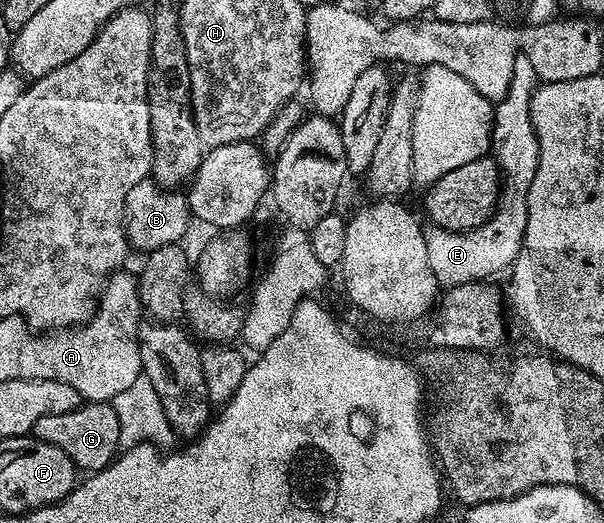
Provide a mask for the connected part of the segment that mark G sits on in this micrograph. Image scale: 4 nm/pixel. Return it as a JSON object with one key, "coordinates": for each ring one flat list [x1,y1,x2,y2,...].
{"coordinates":[[85,402,70,413,50,413,46,417,38,417,30,435,33,439,46,441,46,445,58,445,58,449,62,449,62,453,66,453,66,457,70,457,70,461,74,461,74,465,84,473,95,473,109,467,121,450,118,413,111,402]]}

